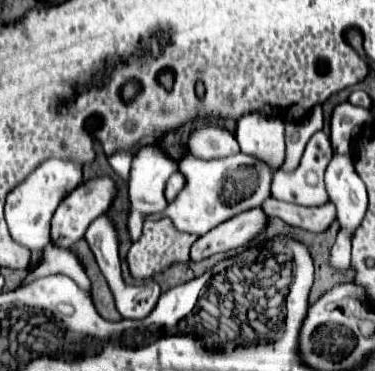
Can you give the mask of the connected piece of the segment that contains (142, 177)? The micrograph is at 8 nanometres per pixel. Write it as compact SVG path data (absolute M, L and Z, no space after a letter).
M148 145L144 149L140 149L140 153L134 157L132 161L132 171L130 171L130 213L128 213L128 233L130 233L130 241L138 241L142 235L142 223L146 215L158 213L162 211L168 203L164 199L164 187L168 177L176 173L176 161L168 159L156 145Z

